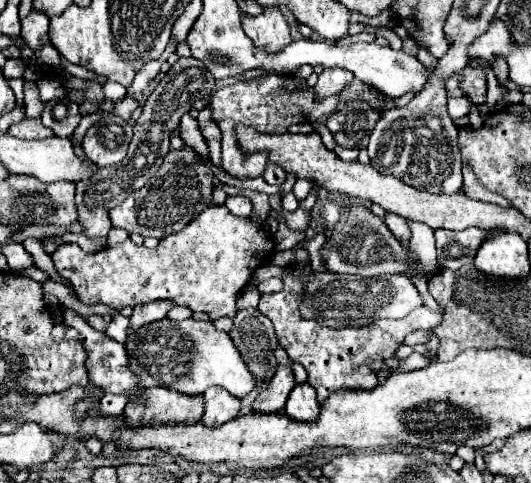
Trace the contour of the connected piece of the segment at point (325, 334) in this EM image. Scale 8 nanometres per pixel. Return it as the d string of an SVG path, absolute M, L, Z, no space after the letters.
M298 263L286 265L282 275L284 289L278 293L264 293L260 297L258 311L274 323L278 341L288 357L308 371L308 383L316 389L320 403L324 403L336 389L374 389L378 385L378 375L370 365L374 361L386 361L394 357L396 349L402 345L408 333L418 329L430 331L442 319L442 309L430 311L426 307L418 307L404 319L376 319L364 327L324 327L314 319L300 317L300 303L304 295L304 275L300 275L300 271L302 269Z

